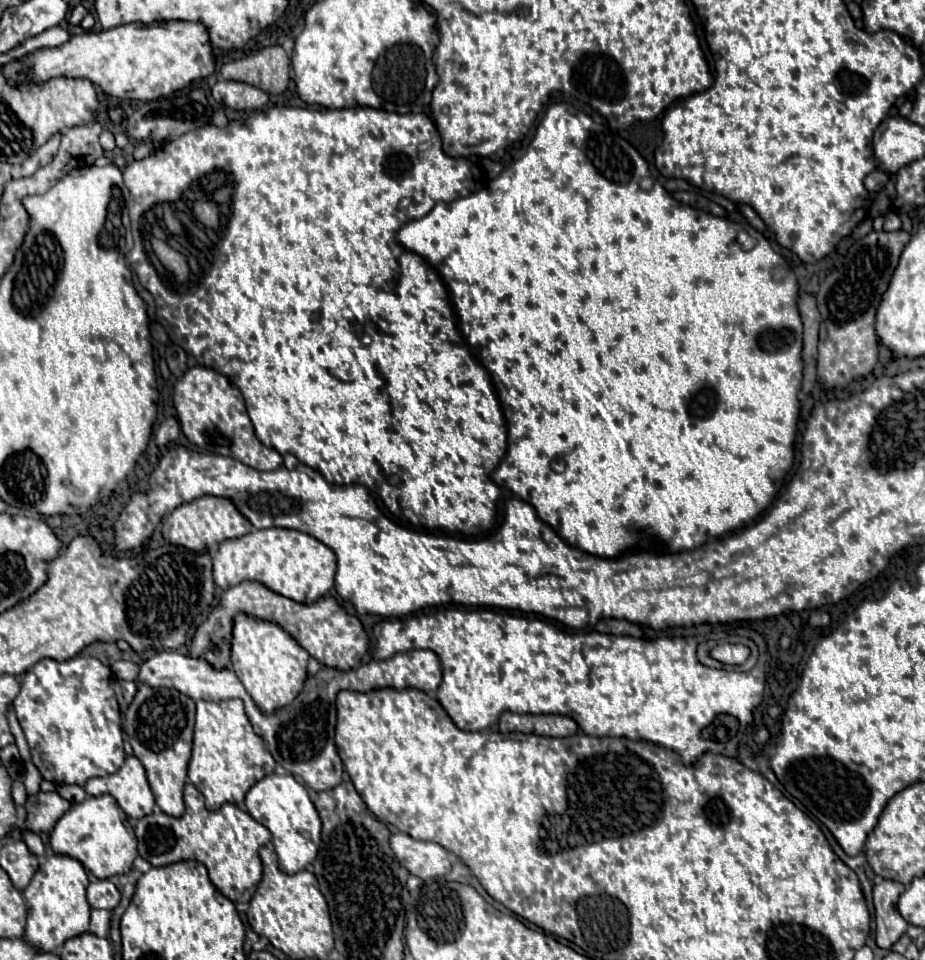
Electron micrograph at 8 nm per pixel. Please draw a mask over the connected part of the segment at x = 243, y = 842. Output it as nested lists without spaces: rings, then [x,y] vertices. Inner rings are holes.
[[[193,783],[185,785],[183,817],[175,819],[161,811],[145,815],[137,819],[135,835],[139,839],[139,855],[155,867],[163,867],[183,859],[195,859],[203,863],[209,871],[211,883],[233,903],[249,903],[249,899],[253,897],[261,881],[259,847],[271,841],[269,829],[233,803],[225,803],[217,811],[207,811],[203,795]]]

